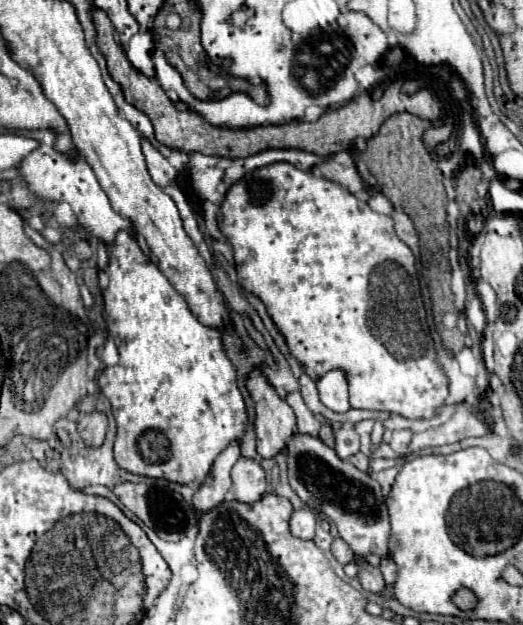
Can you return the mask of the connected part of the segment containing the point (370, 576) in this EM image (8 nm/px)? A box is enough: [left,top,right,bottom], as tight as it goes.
[359,563,387,595]

